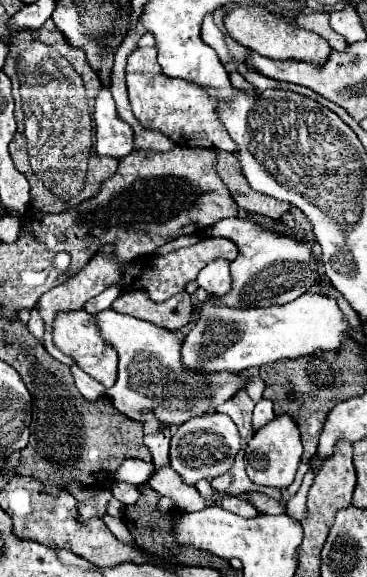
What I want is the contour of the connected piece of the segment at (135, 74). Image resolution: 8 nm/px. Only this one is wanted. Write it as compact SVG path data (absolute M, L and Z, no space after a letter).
M138 47L126 65L126 85L134 115L144 127L156 129L182 147L208 147L236 153L236 143L230 139L218 117L218 100L204 87L184 79L162 75L157 61L157 48Z

